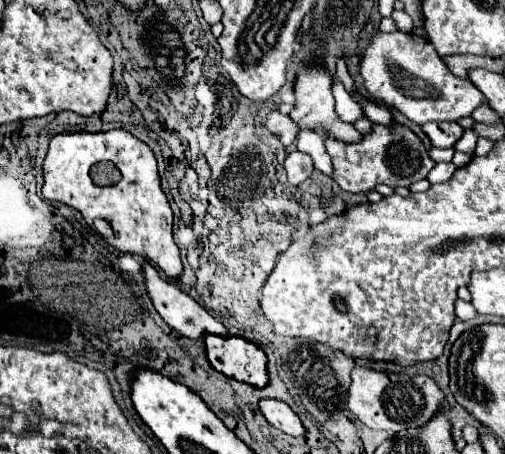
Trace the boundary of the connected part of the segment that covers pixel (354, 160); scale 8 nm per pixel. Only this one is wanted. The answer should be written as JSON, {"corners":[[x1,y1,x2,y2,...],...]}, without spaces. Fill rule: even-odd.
{"corners":[[372,123,370,133,362,135,362,141,358,143,342,143,334,137,326,135,326,151,332,157,334,173,332,179,350,193,360,191,372,191,376,185,386,183,390,187,410,187,414,181,420,181,428,175,428,171,434,167,432,157,428,155,426,147,422,147,422,141,416,133,412,133,402,123,392,123,390,127]]}

